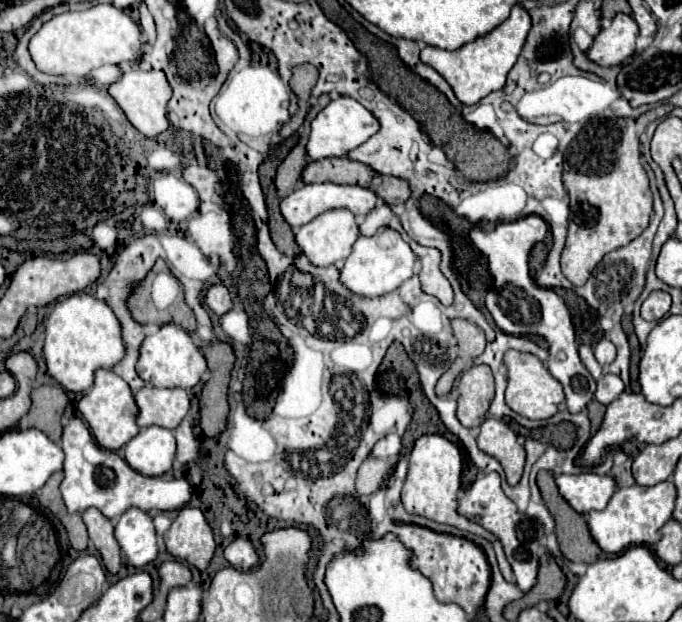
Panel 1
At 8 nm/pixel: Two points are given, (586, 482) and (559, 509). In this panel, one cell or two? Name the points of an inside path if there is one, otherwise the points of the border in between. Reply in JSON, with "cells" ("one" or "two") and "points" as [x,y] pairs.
{"cells":"two","points":[[555,476],[555,482],[560,495],[570,504],[574,511],[585,514]]}

